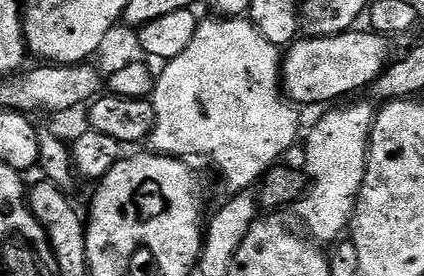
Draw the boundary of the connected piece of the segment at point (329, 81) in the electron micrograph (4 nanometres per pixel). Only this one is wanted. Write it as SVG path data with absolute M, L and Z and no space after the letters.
M355 28L345 34L337 34L336 36L328 36L327 38L307 38L305 36L299 37L297 41L293 43L285 51L284 57L282 59L282 88L287 98L291 102L297 104L299 107L305 108L305 106L318 106L321 102L330 102L326 104L334 104L339 100L349 99L351 96L349 94L354 94L357 90L365 91L369 87L371 82L374 82L382 74L382 71L386 69L388 63L391 61L392 53L390 54L390 46L385 37L381 34L375 34L373 32L365 32L366 34L361 34L361 29Z

